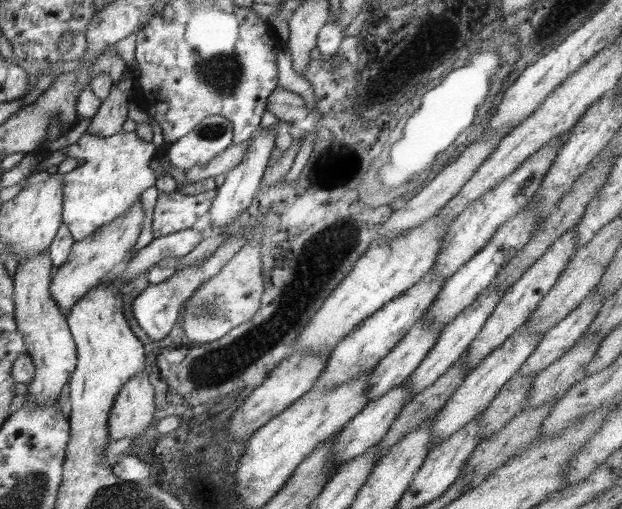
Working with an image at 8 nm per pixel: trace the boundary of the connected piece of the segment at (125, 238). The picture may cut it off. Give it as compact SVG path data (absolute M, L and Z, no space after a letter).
M139 200L132 204L130 210L126 210L124 216L112 220L112 224L101 227L96 233L86 237L82 241L74 242L66 262L61 263L51 273L52 281L49 287L53 300L58 304L62 313L70 311L91 289L97 285L107 283L115 277L115 272L120 269L128 259L132 248L136 245L142 223L144 211Z

